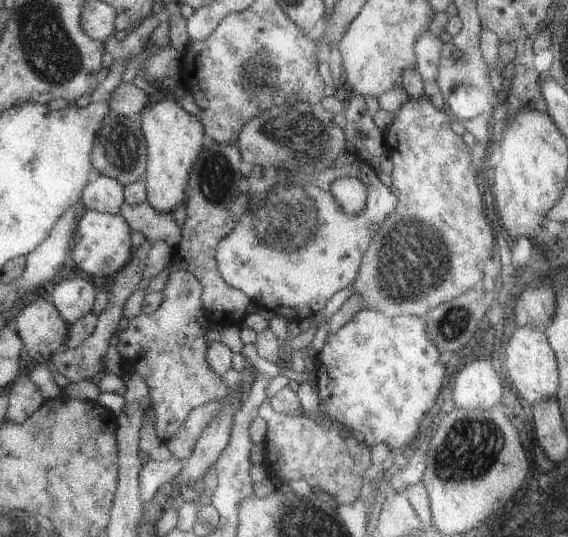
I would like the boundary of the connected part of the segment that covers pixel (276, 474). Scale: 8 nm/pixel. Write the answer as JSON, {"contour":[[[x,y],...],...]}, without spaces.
{"contour":[[[266,400],[258,408],[258,418],[266,422],[266,436],[264,436],[264,458],[262,458],[262,468],[266,470],[268,478],[274,478],[272,482],[276,488],[284,490],[290,480],[304,480],[310,488],[320,488],[322,492],[330,494],[334,504],[352,504],[358,498],[358,490],[364,486],[364,472],[370,468],[370,448],[360,444],[356,438],[340,438],[338,436],[338,426],[336,430],[324,430],[318,426],[318,422],[312,416],[304,416],[302,412],[296,414],[278,414],[270,402]]]}

